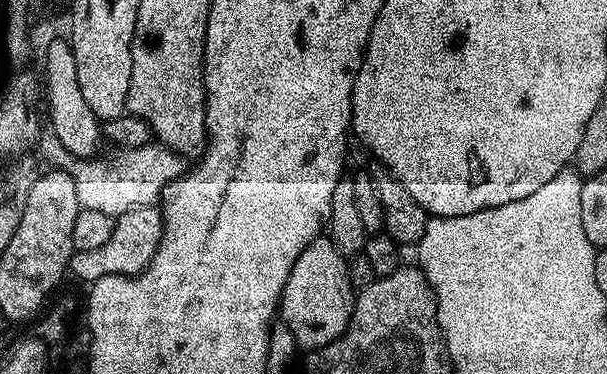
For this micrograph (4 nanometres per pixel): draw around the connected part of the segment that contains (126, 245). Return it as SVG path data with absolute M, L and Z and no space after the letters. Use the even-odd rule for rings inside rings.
M159 207L134 208L115 217L114 234L98 250L73 251L71 275L91 282L107 276L139 276L154 258L164 233L164 218Z

